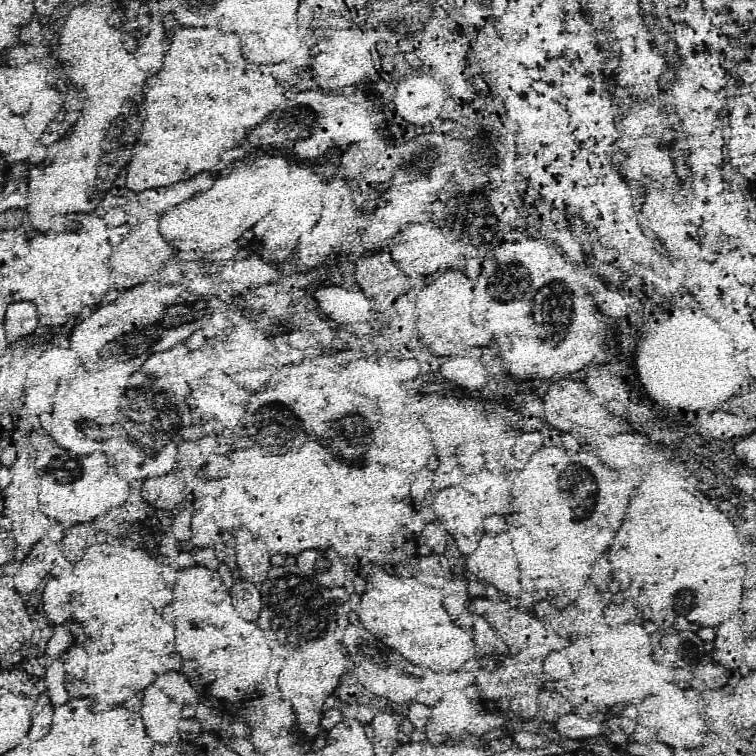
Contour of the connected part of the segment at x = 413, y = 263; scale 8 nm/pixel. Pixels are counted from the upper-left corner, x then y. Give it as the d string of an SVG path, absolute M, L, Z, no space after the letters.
M410 222L402 232L396 234L394 242L392 242L392 256L398 264L398 268L410 276L410 278L424 278L428 274L440 272L442 266L454 262L458 258L458 248L456 244L450 240L448 234L428 226L428 224L420 224L420 222Z

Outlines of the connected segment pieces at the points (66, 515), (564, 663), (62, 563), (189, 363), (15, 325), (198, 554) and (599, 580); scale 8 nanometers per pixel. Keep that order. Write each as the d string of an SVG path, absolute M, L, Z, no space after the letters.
M42 446L36 456L36 474L38 474L38 502L42 512L52 520L52 524L82 524L106 510L120 506L128 494L130 484L118 476L116 468L108 462L102 452L90 456L78 456L60 446Z
M560 650L550 652L548 658L544 660L544 678L548 682L556 682L556 680L570 678L570 676L572 676L572 670L570 670L570 664L568 664L568 658L564 656L564 652L560 652Z
M58 556L58 560L52 566L52 576L62 578L62 576L68 576L70 572L72 572L72 562L68 562L64 556Z
M234 328L234 330L228 332L228 344L210 344L210 340L208 340L202 348L184 354L178 360L176 368L182 370L182 372L186 372L188 378L202 378L208 370L218 368L218 370L228 372L248 392L256 392L256 390L266 388L268 378L270 378L270 374L272 374L274 368L288 366L288 364L300 364L302 360L304 360L304 352L290 348L286 342L262 340L262 338L254 336L254 334L248 334L246 330Z
M14 302L6 312L6 330L8 334L32 334L38 328L38 310L34 302Z
M198 548L198 550L194 550L194 558L196 558L196 562L198 564L202 564L202 566L206 566L206 568L218 568L218 556L210 550L210 548Z
M600 556L594 564L594 572L592 572L592 584L598 590L608 590L610 588L610 580L612 580L612 568L610 562L606 560L606 556Z

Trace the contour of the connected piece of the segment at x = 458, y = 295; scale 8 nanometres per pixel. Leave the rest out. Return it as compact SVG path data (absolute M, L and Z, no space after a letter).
M446 270L442 272L432 284L428 284L418 300L418 334L426 348L430 348L438 356L458 354L468 346L480 346L486 342L486 332L472 320L470 306L472 306L472 292L474 282L460 270Z

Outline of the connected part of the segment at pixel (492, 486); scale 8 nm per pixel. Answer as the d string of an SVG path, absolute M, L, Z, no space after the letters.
M488 470L466 476L462 486L468 492L478 496L480 510L482 510L484 516L502 512L510 502L510 482L508 482L508 478L490 474Z

